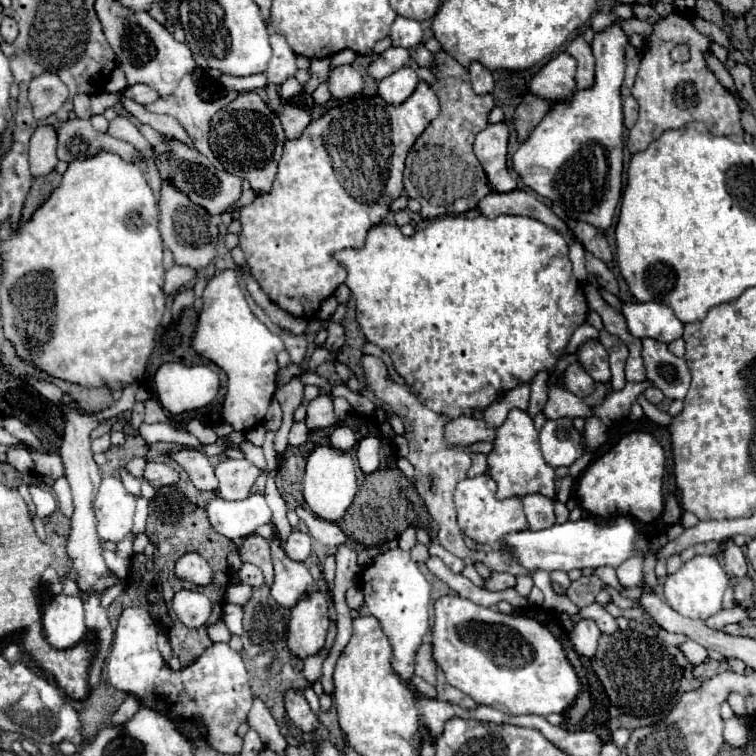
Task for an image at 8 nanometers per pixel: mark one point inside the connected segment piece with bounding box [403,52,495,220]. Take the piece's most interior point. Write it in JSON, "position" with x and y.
{"position":[442,173]}

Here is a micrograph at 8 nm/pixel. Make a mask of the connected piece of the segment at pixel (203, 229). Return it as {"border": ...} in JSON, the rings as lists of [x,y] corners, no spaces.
{"border":[[[163,182],[159,210],[161,210],[161,218],[159,218],[161,236],[163,236],[165,246],[173,252],[175,262],[183,266],[191,266],[195,270],[205,268],[215,258],[215,242],[219,236],[219,230],[213,224],[211,216],[205,210],[201,210],[201,206],[189,202],[185,194],[173,190],[167,182]]]}

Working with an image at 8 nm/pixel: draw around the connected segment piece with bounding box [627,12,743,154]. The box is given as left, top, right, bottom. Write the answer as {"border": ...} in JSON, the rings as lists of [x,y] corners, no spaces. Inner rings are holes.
{"border":[[[673,12],[653,26],[653,34],[645,40],[643,60],[633,86],[633,96],[639,102],[639,120],[629,130],[627,148],[631,150],[631,154],[643,152],[665,130],[681,128],[693,120],[705,122],[707,130],[715,136],[725,136],[733,142],[743,140],[743,128],[739,122],[741,110],[735,104],[731,92],[725,90],[717,82],[715,74],[707,70],[707,64],[703,60],[703,50],[707,48],[709,40],[691,26],[685,14]],[[679,44],[685,44],[691,50],[691,60],[685,64],[677,64],[669,58],[671,50]]]}

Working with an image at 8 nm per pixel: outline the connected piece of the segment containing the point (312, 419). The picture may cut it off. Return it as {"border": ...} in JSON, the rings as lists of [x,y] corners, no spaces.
{"border":[[[321,394],[307,404],[307,418],[305,418],[307,428],[311,428],[311,430],[329,428],[335,422],[337,422],[337,418],[333,412],[333,402],[327,394]]]}

